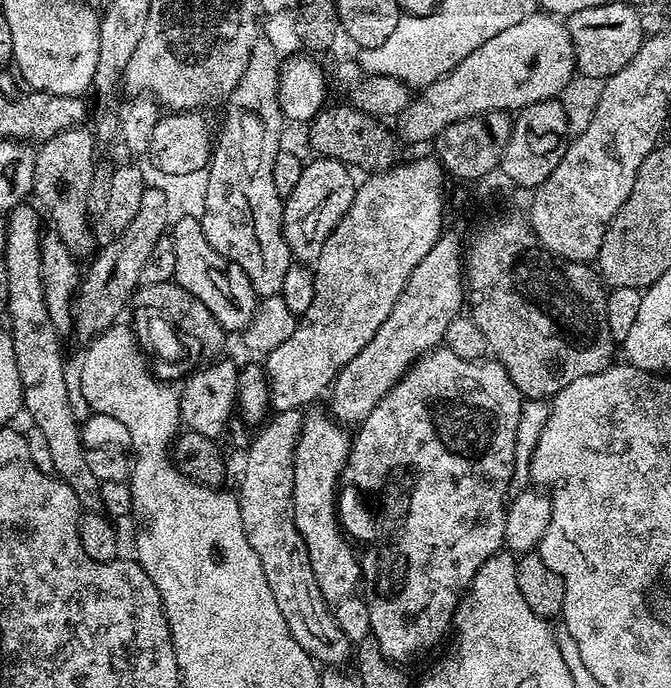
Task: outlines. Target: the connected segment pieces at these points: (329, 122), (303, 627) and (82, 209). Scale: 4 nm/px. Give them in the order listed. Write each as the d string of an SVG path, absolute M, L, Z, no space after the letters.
M351 102L332 104L321 108L320 113L310 121L308 128L308 144L317 157L328 156L331 160L341 160L353 170L365 168L365 173L384 172L397 163L397 137L387 128L383 119L366 114Z
M293 410L276 412L273 417L253 438L252 445L244 456L244 477L240 480L240 496L238 495L238 514L242 518L242 530L250 546L254 546L258 562L262 562L262 574L266 574L266 582L270 582L270 594L274 594L274 602L278 602L278 610L282 610L282 618L286 618L286 626L290 626L290 634L294 634L298 646L302 646L302 650L309 652L312 659L321 665L344 666L353 655L353 641L344 632L341 621L338 622L332 617L333 609L325 602L322 590L314 578L306 544L302 542L302 534L298 534L298 526L294 522L294 450L296 435L300 432L304 416Z
M76 125L75 128L64 128L43 141L35 151L32 183L35 203L43 212L47 223L49 220L51 231L56 232L63 244L78 258L89 257L96 246L87 212L88 190L96 161L94 146L96 139L93 131L89 127Z

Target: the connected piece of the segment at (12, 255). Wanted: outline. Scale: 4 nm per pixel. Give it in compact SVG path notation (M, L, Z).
M23 202L7 213L8 237L2 250L6 278L10 278L7 323L14 342L14 358L22 378L23 411L28 412L31 427L42 430L47 447L54 457L54 473L63 480L78 498L81 509L101 511L100 480L94 476L87 462L87 451L81 440L81 425L76 422L76 412L68 397L68 376L64 373L64 356L60 353L62 337L54 330L50 314L43 300L43 280L40 269L40 239L42 216L31 203Z

